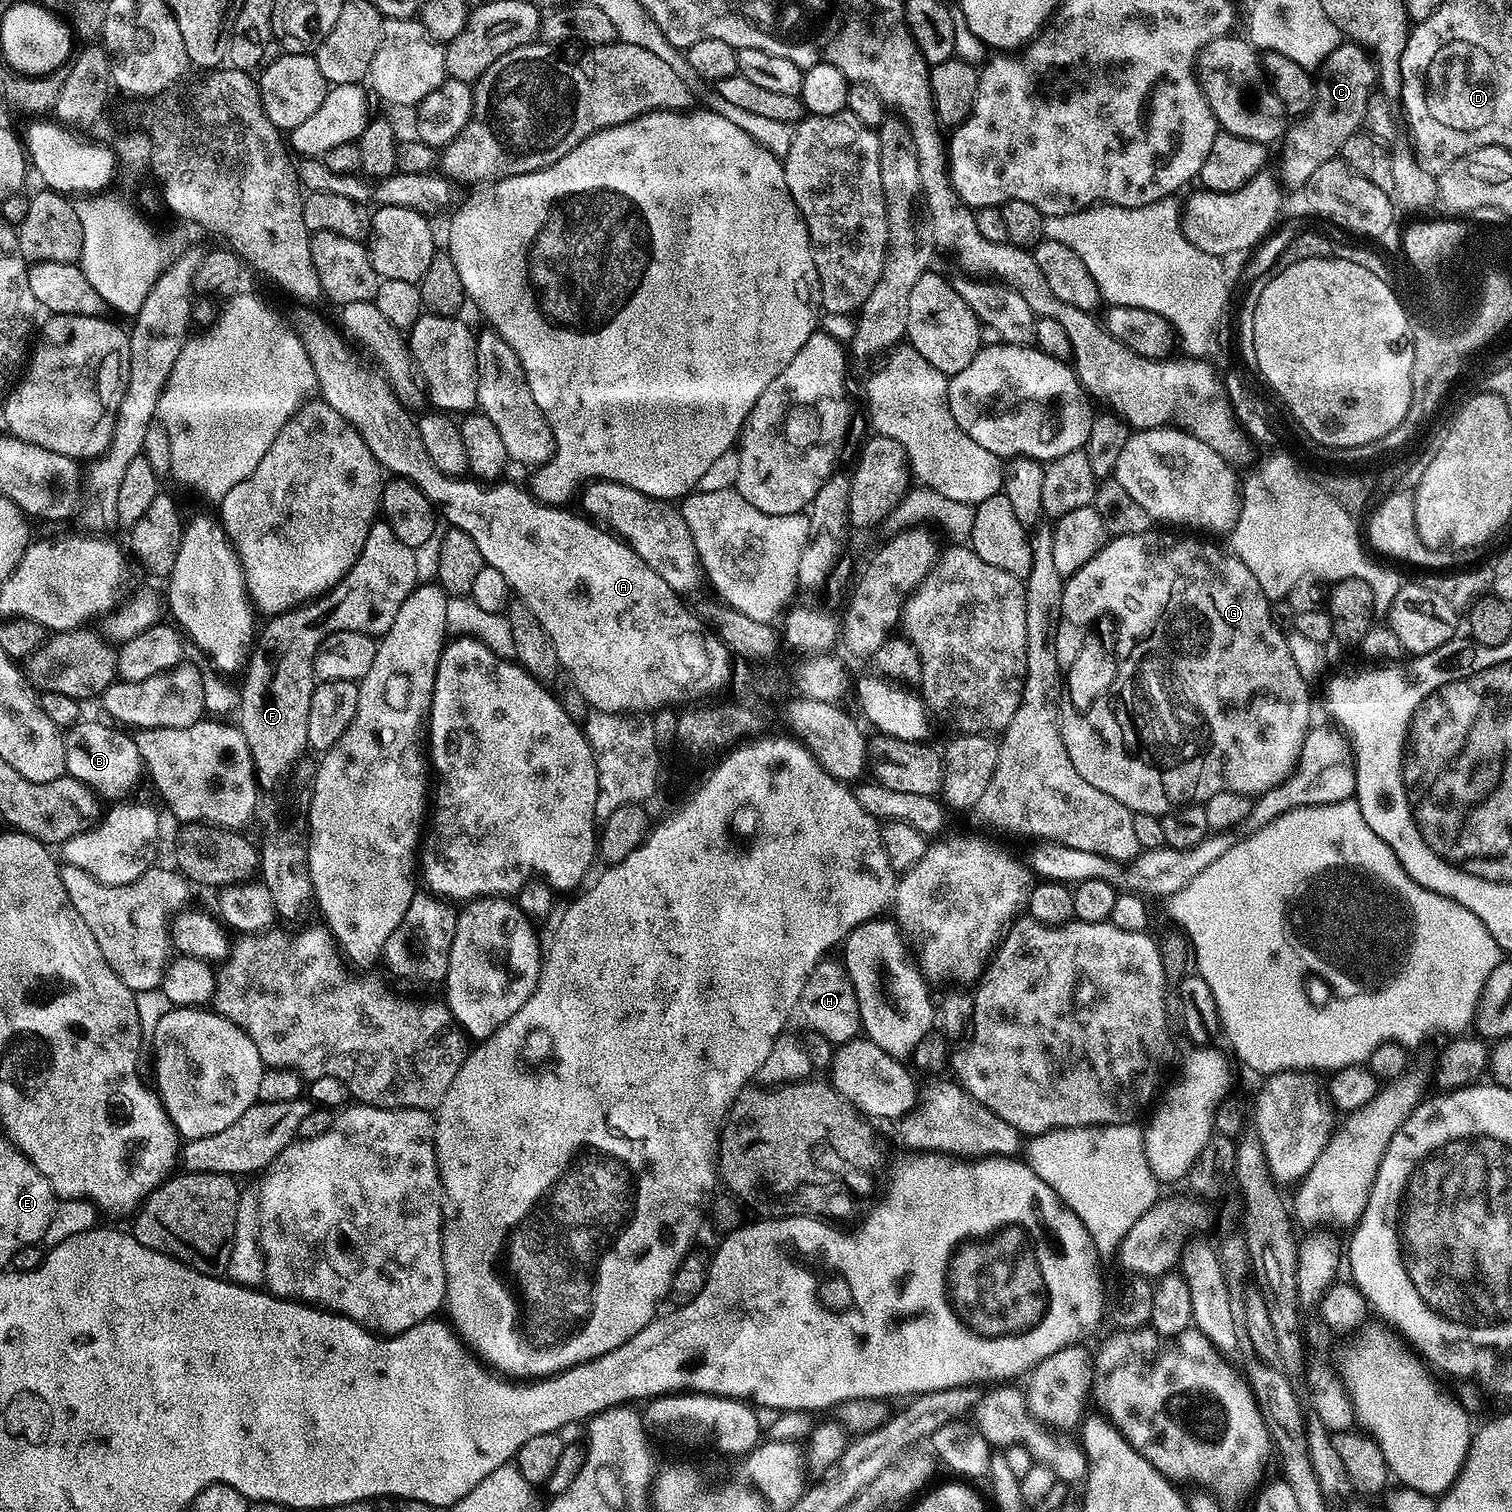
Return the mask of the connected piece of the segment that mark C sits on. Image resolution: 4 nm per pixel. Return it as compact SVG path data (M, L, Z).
M1341 42L1325 58L1318 75L1314 80L1316 94L1311 109L1299 117L1282 137L1284 153L1280 156L1278 176L1289 189L1303 189L1310 174L1314 174L1322 162L1339 157L1342 142L1361 131L1366 102L1377 87L1376 66L1372 56L1367 48L1353 42Z

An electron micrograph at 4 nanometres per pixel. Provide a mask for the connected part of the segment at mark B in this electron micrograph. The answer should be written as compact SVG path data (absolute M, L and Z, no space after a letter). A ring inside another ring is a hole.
M84 718L63 733L64 770L67 775L92 789L97 797L105 801L108 799L108 802L120 802L127 797L124 795L131 790L136 775L144 772L144 760L138 754L135 739L127 731L108 724Z

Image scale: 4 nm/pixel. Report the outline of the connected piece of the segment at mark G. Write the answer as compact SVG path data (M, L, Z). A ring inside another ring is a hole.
M1149 530L1142 534L1134 534L1133 536L1114 536L1105 543L1103 548L1098 550L1098 554L1094 558L1090 558L1090 562L1086 562L1086 566L1082 566L1082 570L1078 570L1074 575L1067 577L1064 582L1064 619L1060 621L1058 626L1058 638L1056 639L1056 653L1058 654L1058 662L1061 669L1067 670L1071 663L1074 662L1076 653L1080 649L1086 637L1089 635L1088 627L1095 622L1099 616L1104 616L1109 612L1116 619L1116 652L1115 656L1115 672L1113 681L1106 689L1105 693L1092 706L1084 711L1064 710L1060 713L1060 733L1064 735L1064 745L1070 754L1070 762L1074 762L1074 770L1078 770L1078 774L1082 774L1082 778L1086 778L1086 782L1090 782L1090 786L1098 786L1098 790L1102 790L1102 794L1110 794L1110 798L1118 798L1118 802L1122 802L1129 810L1135 813L1144 813L1161 817L1165 812L1172 812L1174 809L1187 806L1190 804L1203 805L1204 801L1214 798L1214 794L1222 794L1223 792L1233 792L1234 794L1242 794L1243 796L1257 797L1262 795L1266 790L1270 790L1274 786L1278 786L1284 781L1288 775L1296 769L1296 763L1300 757L1300 751L1304 745L1304 734L1310 727L1312 712L1308 709L1308 688L1309 681L1305 680L1302 674L1298 674L1298 666L1294 666L1294 658L1290 658L1290 650L1288 649L1288 636L1285 635L1278 625L1272 621L1272 607L1264 591L1258 586L1258 578L1254 578L1254 574L1250 574L1250 570L1246 570L1246 566L1231 551L1223 552L1220 548L1215 548L1212 544L1203 544L1203 539L1192 538L1196 540L1175 540L1172 536L1163 536L1157 530Z

